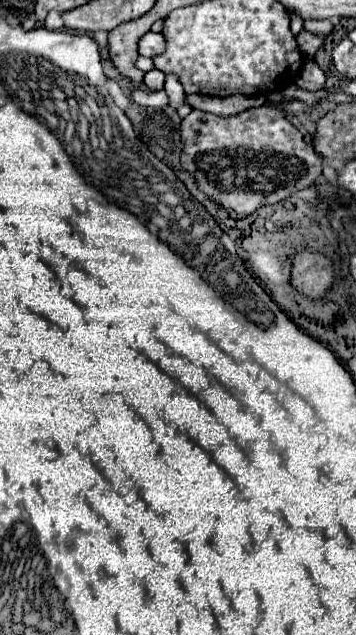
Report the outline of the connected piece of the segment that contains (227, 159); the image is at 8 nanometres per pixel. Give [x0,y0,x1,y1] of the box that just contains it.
[181,105,321,213]

